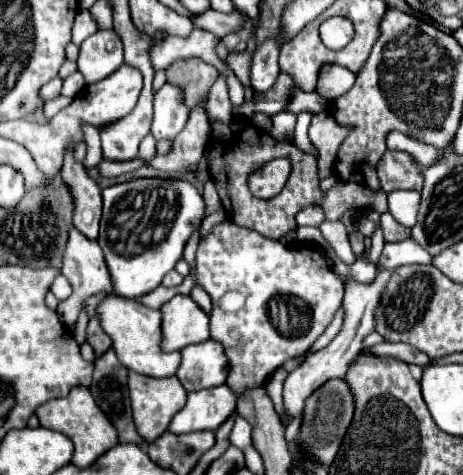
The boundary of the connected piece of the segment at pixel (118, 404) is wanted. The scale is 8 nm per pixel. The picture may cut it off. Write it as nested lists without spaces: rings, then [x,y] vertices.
[[[108,349],[100,359],[94,361],[94,379],[92,379],[90,391],[92,391],[96,405],[106,413],[106,417],[116,427],[118,441],[120,443],[136,443],[142,449],[146,449],[146,441],[142,435],[138,435],[138,429],[136,429],[136,423],[132,417],[132,407],[130,407],[130,397],[128,397],[128,387],[126,387],[126,373],[128,373],[128,369],[116,359],[114,351]]]

